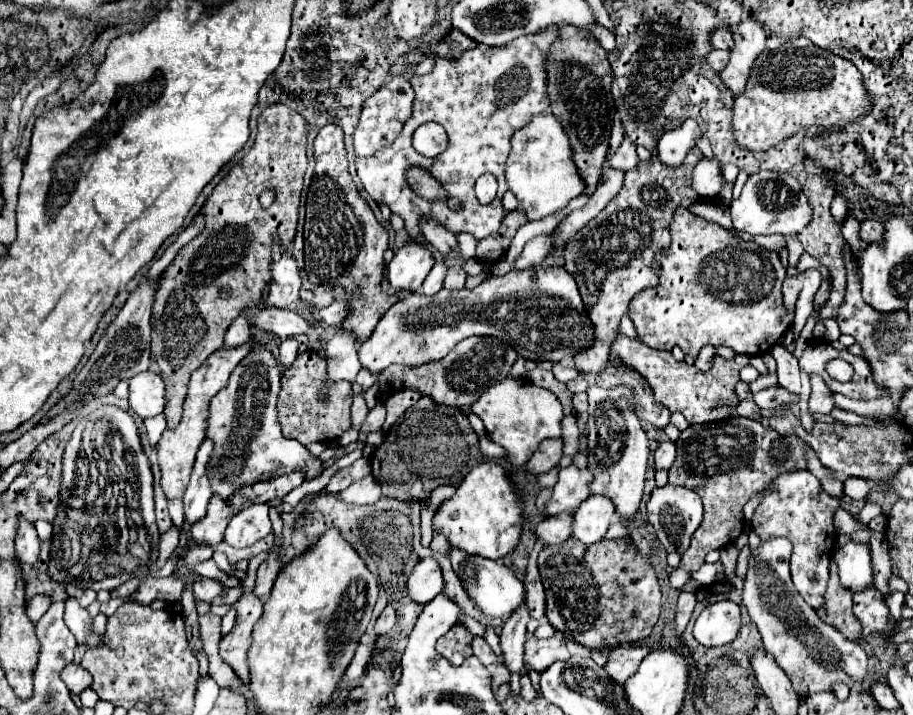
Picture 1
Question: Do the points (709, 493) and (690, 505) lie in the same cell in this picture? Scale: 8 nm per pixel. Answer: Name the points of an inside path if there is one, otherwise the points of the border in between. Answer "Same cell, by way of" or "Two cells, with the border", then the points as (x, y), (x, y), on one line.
Two cells, with the border (668, 484), (687, 487), (695, 491), (703, 503), (702, 522), (691, 538), (690, 548), (681, 556)

